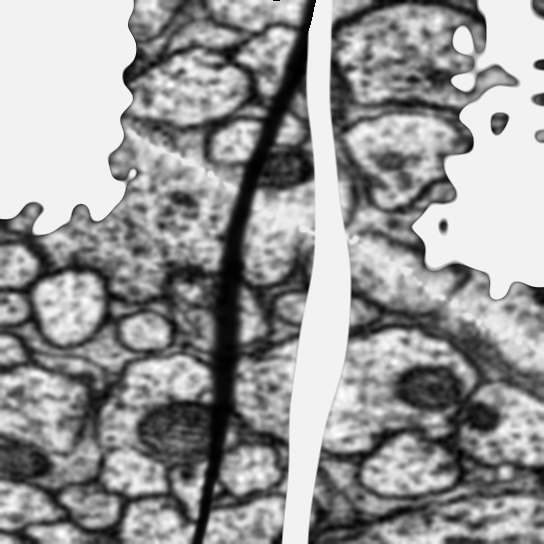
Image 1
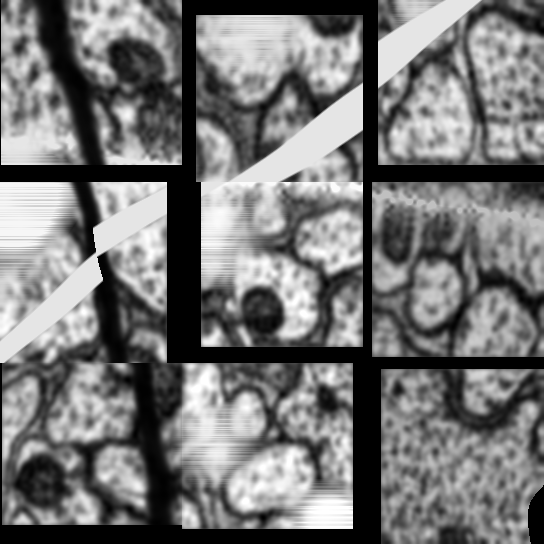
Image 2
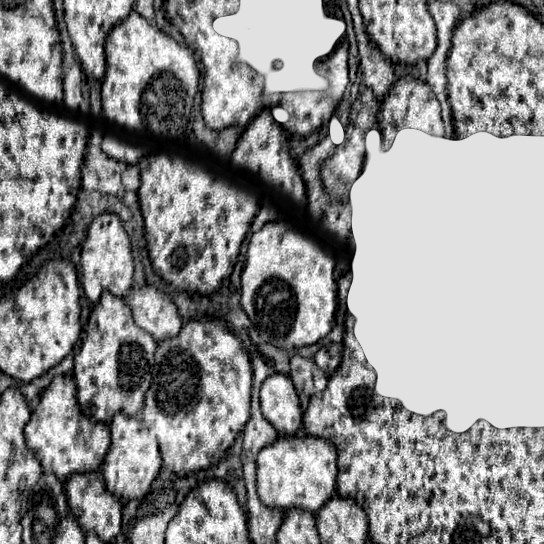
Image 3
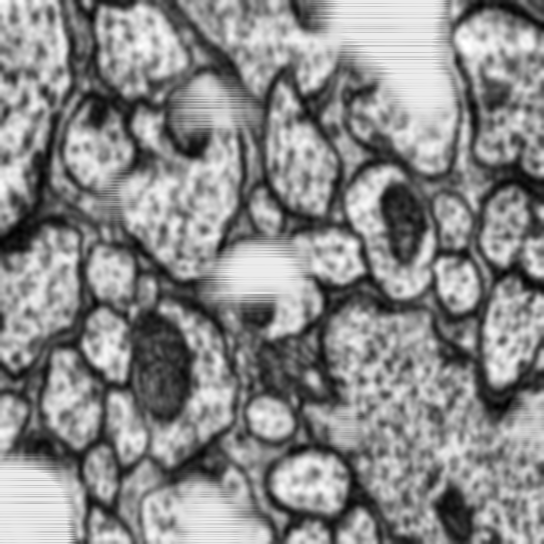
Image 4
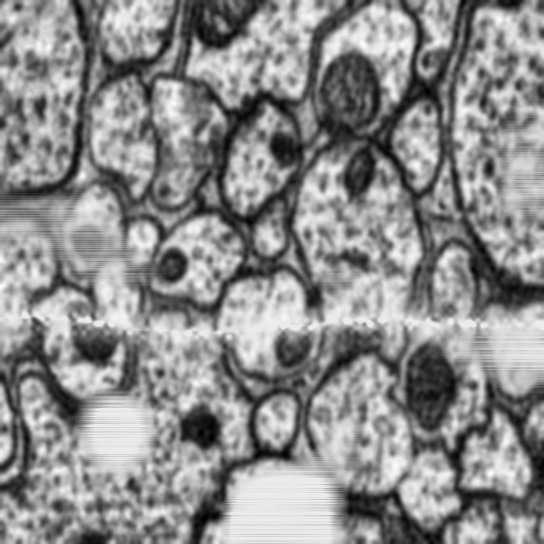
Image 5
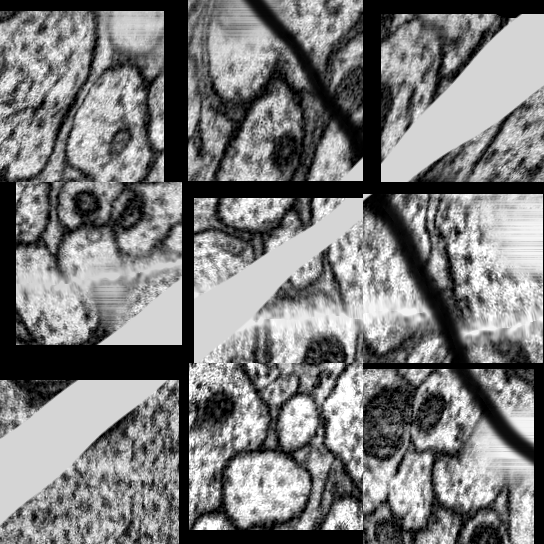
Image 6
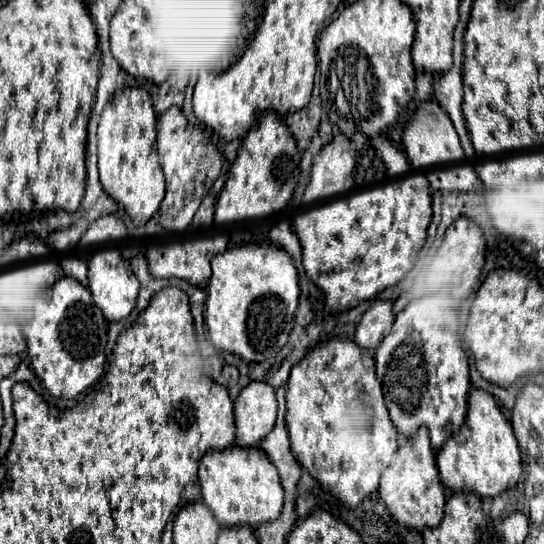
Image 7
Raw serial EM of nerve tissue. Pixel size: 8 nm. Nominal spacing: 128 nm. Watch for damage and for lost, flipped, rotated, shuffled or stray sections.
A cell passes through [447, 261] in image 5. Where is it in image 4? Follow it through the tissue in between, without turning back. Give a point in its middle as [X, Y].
[110, 274]

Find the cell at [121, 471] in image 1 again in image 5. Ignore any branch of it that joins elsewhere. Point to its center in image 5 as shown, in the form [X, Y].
[430, 496]

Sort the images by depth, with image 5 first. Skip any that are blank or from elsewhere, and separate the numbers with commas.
5, 7, 3, 6, 2, 1, 4

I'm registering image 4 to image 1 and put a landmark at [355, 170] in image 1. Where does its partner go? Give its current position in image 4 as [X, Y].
[400, 171]

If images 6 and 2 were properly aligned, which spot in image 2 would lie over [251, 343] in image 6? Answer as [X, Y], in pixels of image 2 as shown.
[333, 313]

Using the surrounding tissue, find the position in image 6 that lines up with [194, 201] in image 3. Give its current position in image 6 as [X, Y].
[383, 273]

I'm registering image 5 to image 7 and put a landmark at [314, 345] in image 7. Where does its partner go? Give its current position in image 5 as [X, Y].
[340, 353]

